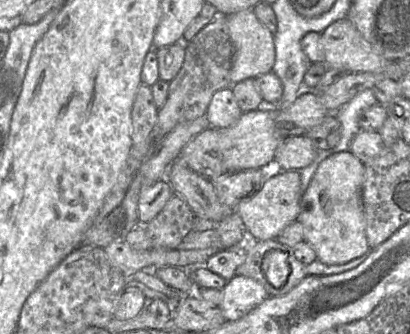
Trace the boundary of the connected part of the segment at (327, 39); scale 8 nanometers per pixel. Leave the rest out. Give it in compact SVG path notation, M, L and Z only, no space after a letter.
M347 18L321 32L323 64L342 73L383 72L393 61L378 55L360 31Z

